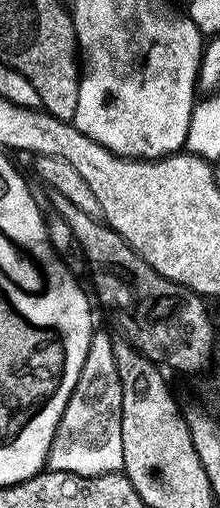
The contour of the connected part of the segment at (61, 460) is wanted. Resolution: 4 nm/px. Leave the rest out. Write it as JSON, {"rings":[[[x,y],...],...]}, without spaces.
{"rings":[[[94,330],[89,337],[87,357],[83,361],[83,369],[79,373],[79,381],[75,381],[75,389],[67,401],[67,409],[63,409],[63,417],[57,426],[55,437],[51,441],[51,449],[47,460],[48,470],[62,471],[63,473],[75,473],[76,475],[111,475],[121,471],[123,465],[123,433],[121,432],[121,410],[123,409],[123,385],[119,381],[119,369],[115,367],[114,336],[109,336],[105,331]]]}

